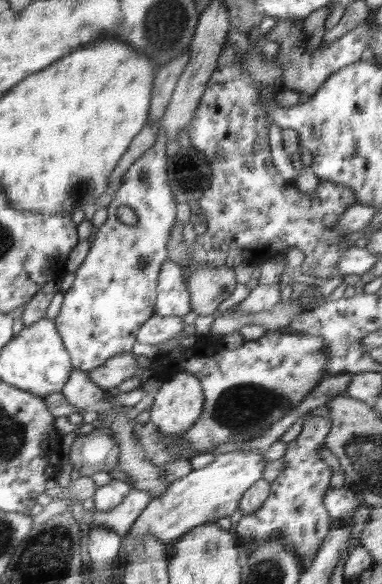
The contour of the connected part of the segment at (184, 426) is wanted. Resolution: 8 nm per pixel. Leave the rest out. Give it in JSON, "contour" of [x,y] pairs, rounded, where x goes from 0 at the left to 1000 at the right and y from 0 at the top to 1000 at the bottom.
{"contour":[[[445,637],[427,649],[424,659],[403,678],[398,700],[393,700],[393,723],[406,724],[432,745],[484,741],[487,736],[508,731],[534,707],[537,675],[526,651],[500,639]]]}

